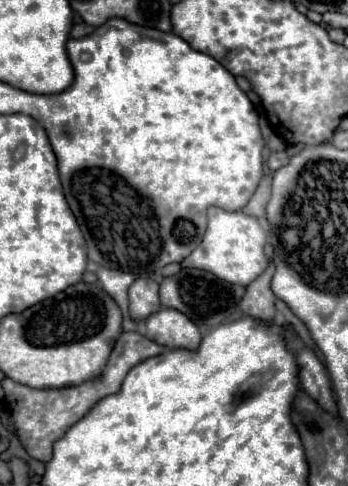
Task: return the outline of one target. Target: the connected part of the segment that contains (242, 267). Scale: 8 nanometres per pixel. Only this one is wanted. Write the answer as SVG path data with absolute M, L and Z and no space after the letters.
M211 207L207 211L207 231L203 241L197 245L197 249L181 263L181 267L195 267L213 273L221 281L231 281L235 285L249 285L255 277L259 277L265 267L267 259L263 253L265 247L265 231L261 229L259 221L255 217L249 217L241 211L229 213L219 207Z

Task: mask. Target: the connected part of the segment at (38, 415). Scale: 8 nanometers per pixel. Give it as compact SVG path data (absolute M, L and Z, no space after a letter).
M131 331L131 333L121 333L113 345L111 357L103 369L103 373L95 379L89 379L81 385L71 385L71 387L63 387L63 389L31 389L31 387L23 387L11 379L3 379L1 385L5 389L5 401L7 407L11 411L11 419L13 419L13 427L17 437L21 439L21 445L25 447L25 451L37 459L47 463L53 455L53 443L57 439L63 437L63 433L75 423L79 421L99 399L117 393L123 377L127 375L129 369L133 369L135 365L139 365L141 361L155 357L159 353L163 353L165 349L161 345L155 345L153 341L149 341L145 335Z

